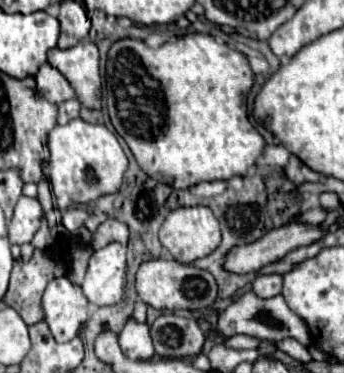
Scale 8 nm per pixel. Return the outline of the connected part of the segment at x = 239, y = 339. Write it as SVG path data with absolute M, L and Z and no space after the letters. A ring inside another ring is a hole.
M233 336L233 338L227 338L223 344L231 346L231 348L257 348L259 340L247 338L247 336Z

